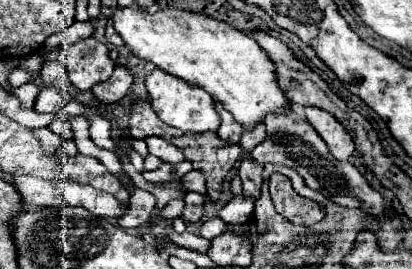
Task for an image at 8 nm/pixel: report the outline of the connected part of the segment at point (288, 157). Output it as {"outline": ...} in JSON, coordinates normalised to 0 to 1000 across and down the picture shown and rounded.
{"outline":[[[701,394],[701,424],[653,424],[643,468],[648,468],[643,528],[614,550],[614,587],[624,602],[687,610],[721,632],[721,647],[731,647],[731,662],[750,699],[779,714],[794,743],[808,743],[823,766],[881,773],[886,788],[910,803],[925,803],[934,788],[930,729],[891,684],[881,647],[852,602],[813,595],[808,572],[799,572],[799,550],[789,543],[784,513],[706,394]]]}

